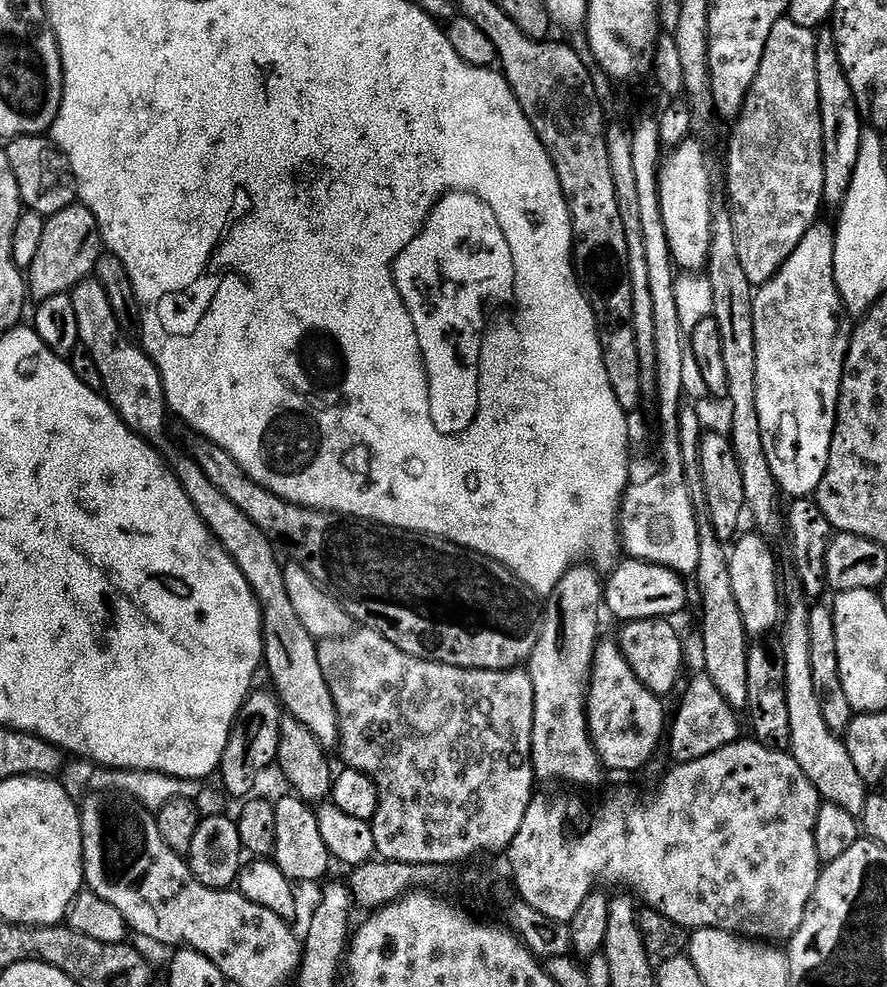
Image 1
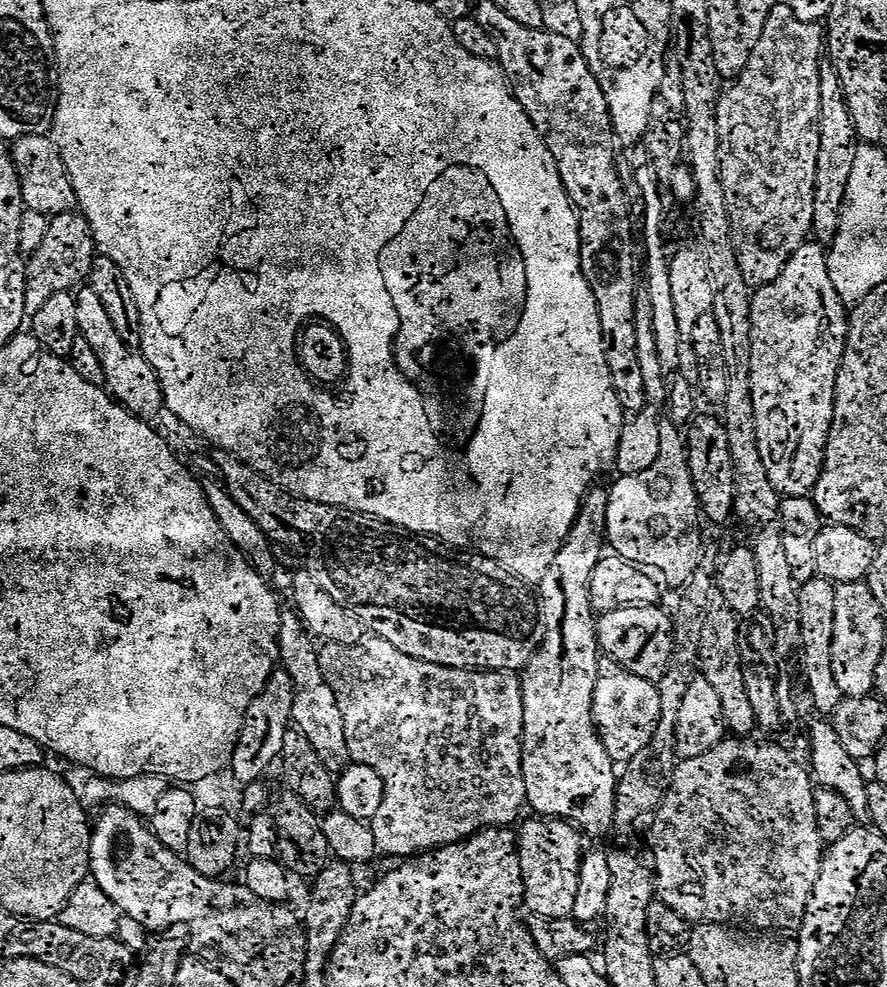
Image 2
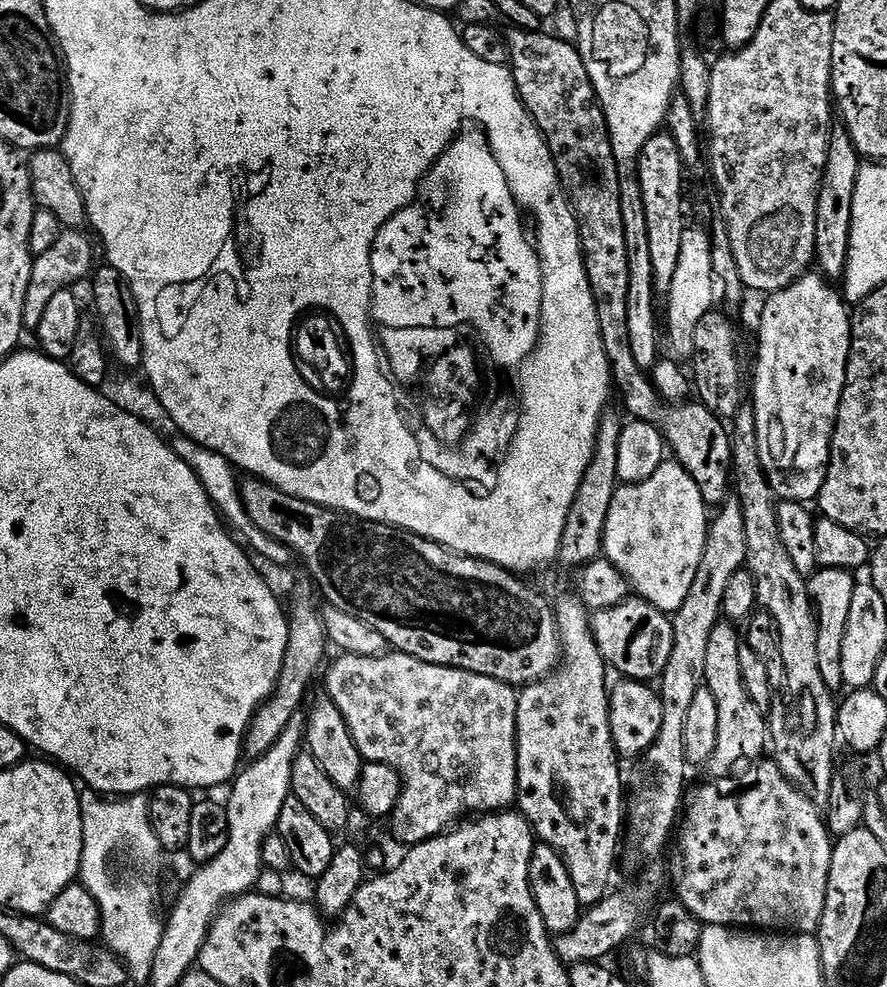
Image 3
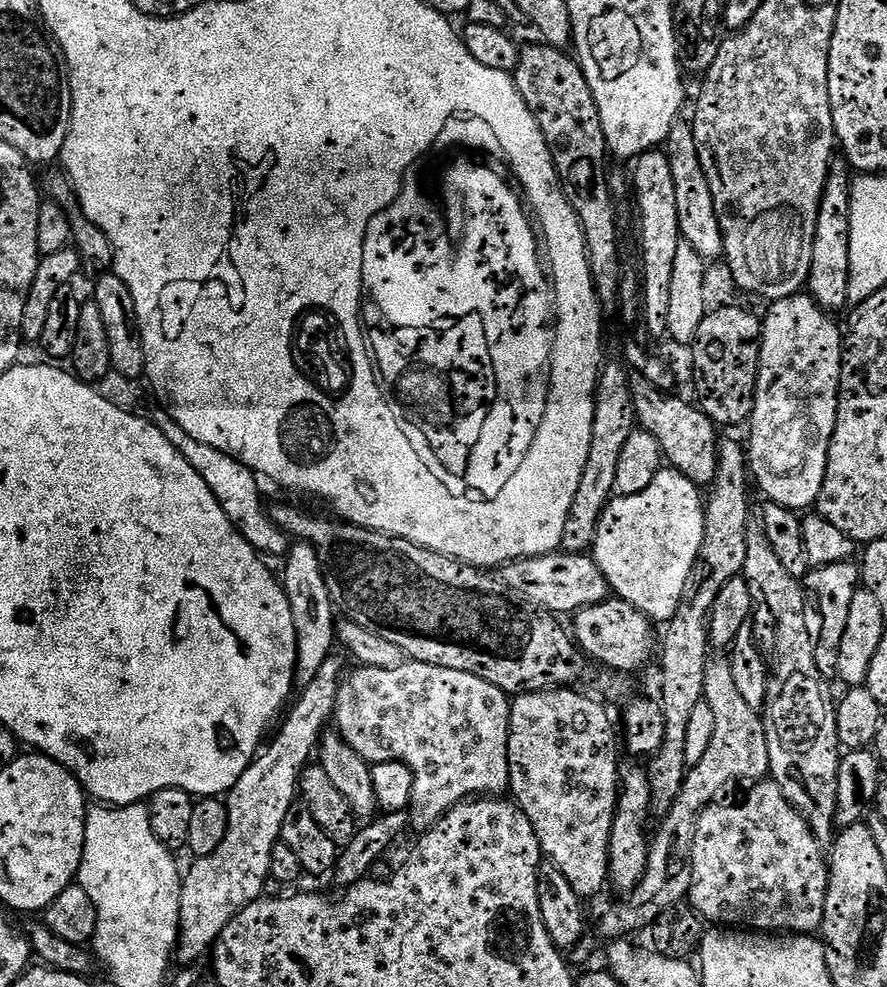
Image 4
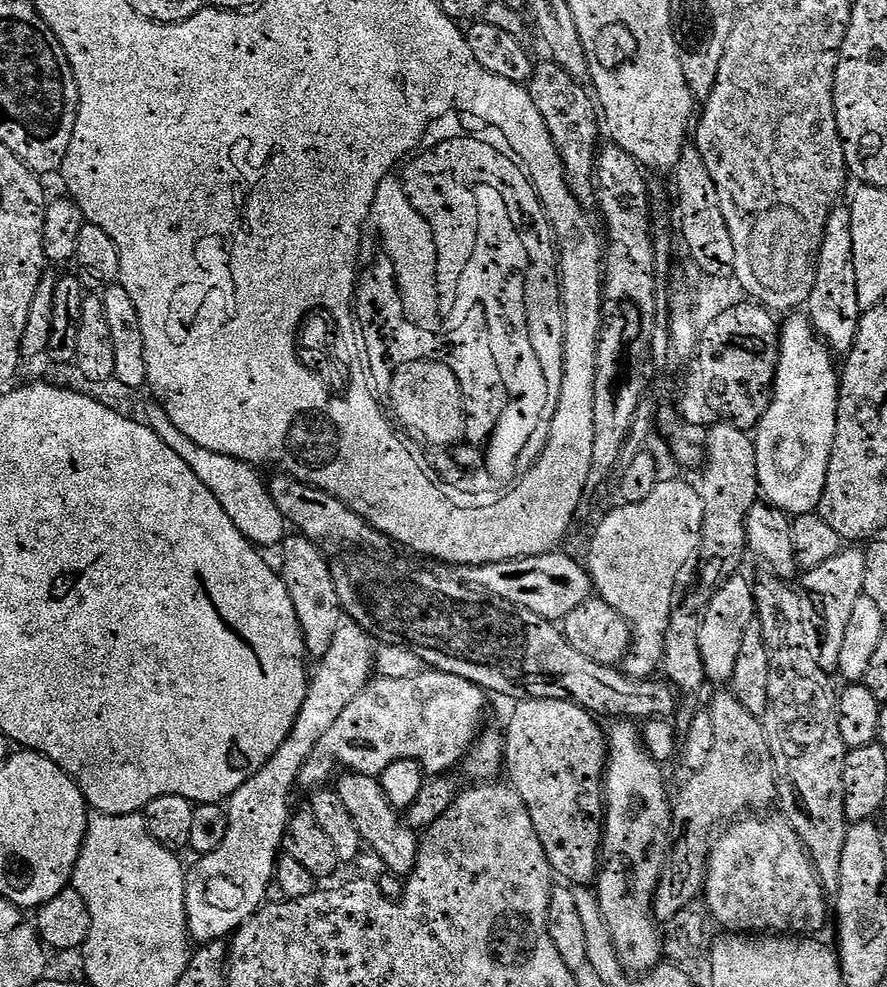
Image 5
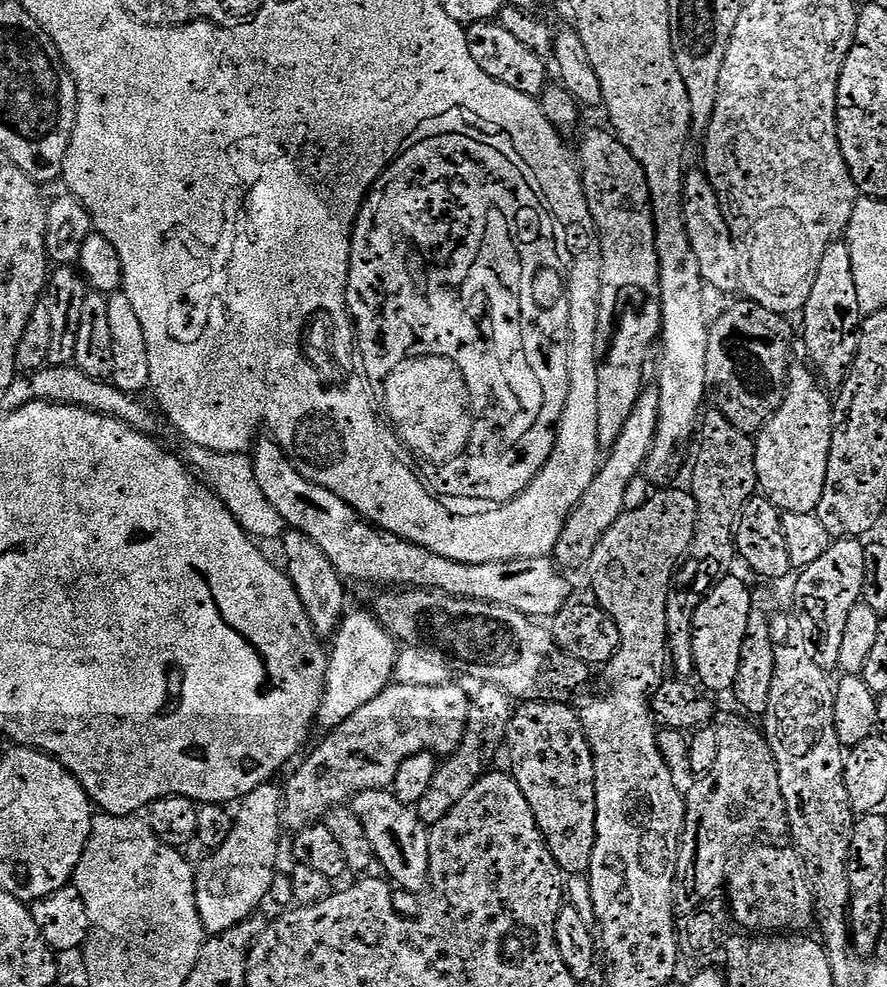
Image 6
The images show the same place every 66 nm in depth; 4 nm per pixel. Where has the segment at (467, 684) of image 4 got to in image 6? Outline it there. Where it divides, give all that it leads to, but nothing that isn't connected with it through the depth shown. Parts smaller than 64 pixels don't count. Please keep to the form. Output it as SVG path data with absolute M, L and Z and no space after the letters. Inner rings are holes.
M395 682L389 684L376 698L366 702L366 706L350 714L350 718L346 718L342 726L331 729L325 735L328 737L308 757L305 755L295 765L296 773L282 784L283 827L292 828L291 830L307 828L309 824L323 821L333 804L351 801L358 792L375 788L391 789L396 768L406 762L406 758L420 752L430 752L440 758L448 756L458 747L467 728L469 701L469 693L464 693L456 682L438 686L402 686Z

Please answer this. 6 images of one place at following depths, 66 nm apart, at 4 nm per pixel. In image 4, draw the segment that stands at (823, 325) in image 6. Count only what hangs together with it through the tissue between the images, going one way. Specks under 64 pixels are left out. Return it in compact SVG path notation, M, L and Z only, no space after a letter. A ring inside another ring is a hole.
M843 158L833 159L822 202L818 206L818 222L814 230L814 254L810 258L807 291L821 308L836 314L839 308L849 307L850 294L850 165Z

